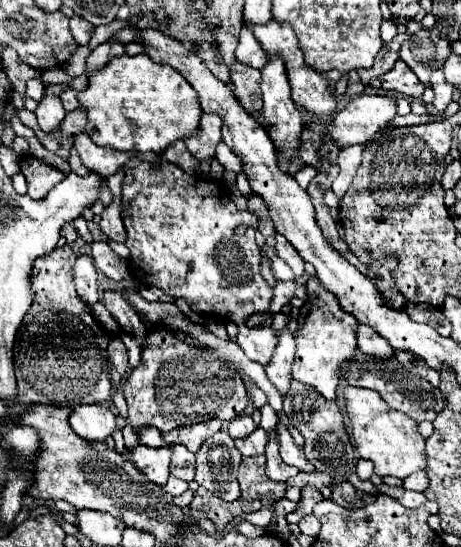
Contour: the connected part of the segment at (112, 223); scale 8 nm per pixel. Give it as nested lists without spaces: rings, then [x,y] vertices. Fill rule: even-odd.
[[[119,170],[113,178],[107,180],[113,192],[113,202],[103,210],[101,222],[99,222],[101,230],[109,236],[109,240],[115,240],[115,242],[125,242],[127,238],[125,226],[121,220],[121,180],[123,180],[123,170]]]

